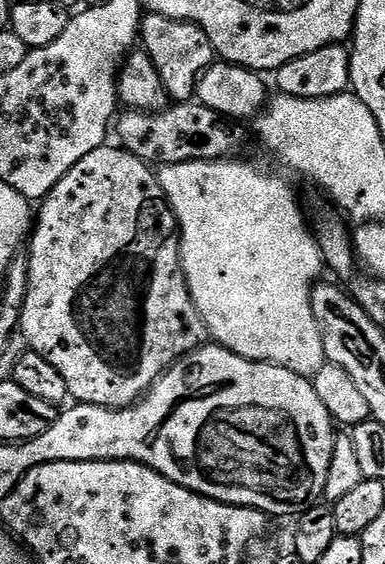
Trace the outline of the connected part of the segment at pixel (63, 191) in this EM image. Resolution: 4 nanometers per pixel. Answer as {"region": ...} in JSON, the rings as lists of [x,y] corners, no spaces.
{"region":[[[102,146],[91,150],[87,158],[75,162],[75,166],[71,166],[71,170],[67,170],[64,178],[45,195],[44,200],[40,201],[39,211],[35,216],[35,227],[32,229],[31,241],[28,245],[28,248],[30,247],[27,253],[29,282],[27,298],[21,311],[19,332],[20,335],[25,335],[25,340],[29,343],[26,345],[32,352],[47,358],[47,362],[51,362],[51,366],[55,366],[55,370],[63,374],[63,382],[67,382],[67,390],[76,403],[104,408],[127,408],[130,404],[135,404],[142,399],[172,364],[194,352],[196,348],[202,347],[210,339],[210,334],[191,298],[185,281],[185,272],[181,269],[181,233],[177,216],[169,201],[165,199],[158,173],[144,160],[135,158],[124,148],[109,147]]]}

